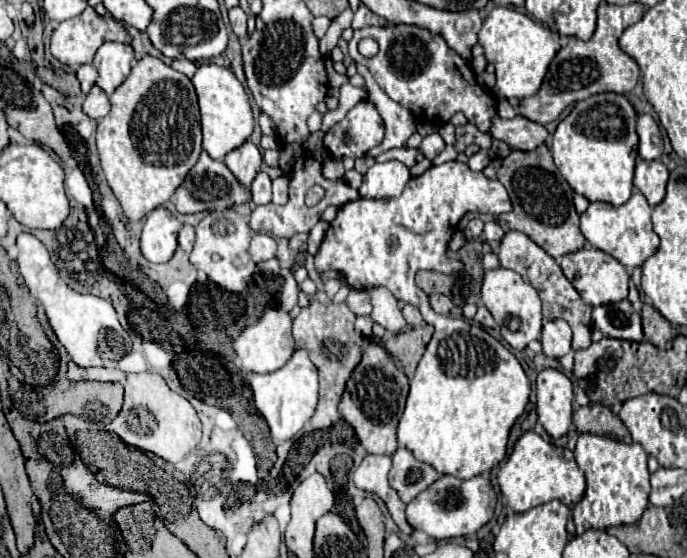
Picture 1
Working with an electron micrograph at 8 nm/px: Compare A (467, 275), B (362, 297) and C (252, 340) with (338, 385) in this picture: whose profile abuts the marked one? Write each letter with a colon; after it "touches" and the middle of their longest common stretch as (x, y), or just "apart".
A: apart
B: touches (349, 308)
C: touches (293, 335)

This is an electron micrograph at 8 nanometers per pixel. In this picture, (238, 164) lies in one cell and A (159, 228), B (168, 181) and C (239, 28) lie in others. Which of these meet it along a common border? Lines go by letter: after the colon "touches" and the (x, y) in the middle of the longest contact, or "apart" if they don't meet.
A: apart
B: apart
C: apart

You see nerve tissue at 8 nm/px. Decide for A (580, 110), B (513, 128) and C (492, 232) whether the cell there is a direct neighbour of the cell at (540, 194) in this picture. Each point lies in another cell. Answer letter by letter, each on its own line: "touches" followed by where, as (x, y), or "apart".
A: touches (559, 170)
B: touches (529, 150)
C: touches (499, 224)

